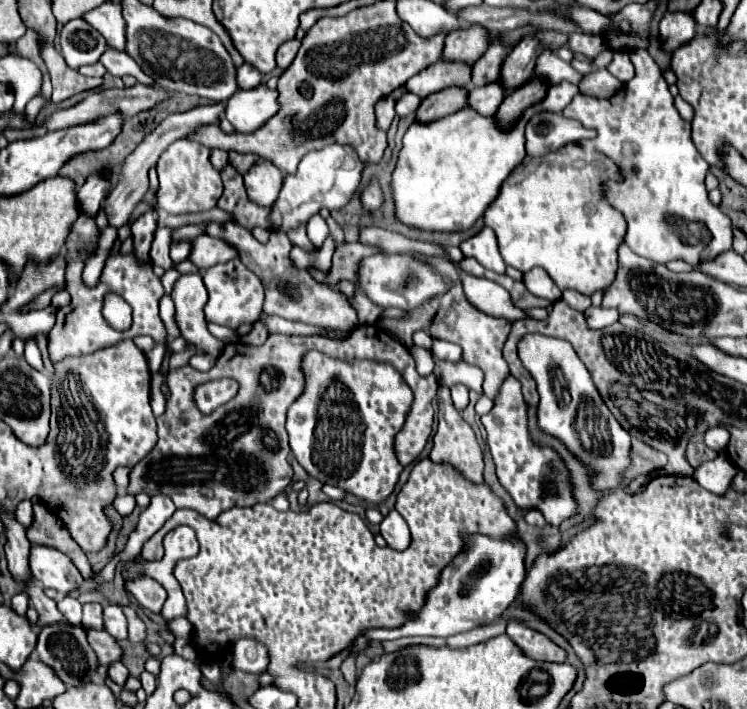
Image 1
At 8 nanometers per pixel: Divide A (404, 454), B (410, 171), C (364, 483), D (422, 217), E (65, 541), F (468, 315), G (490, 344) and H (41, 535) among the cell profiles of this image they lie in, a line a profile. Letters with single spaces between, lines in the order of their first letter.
A
B D
C
E H
F G

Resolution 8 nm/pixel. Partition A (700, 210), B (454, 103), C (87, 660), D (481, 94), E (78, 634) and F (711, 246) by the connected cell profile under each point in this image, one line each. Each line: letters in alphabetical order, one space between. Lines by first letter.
A F
B
C E
D

